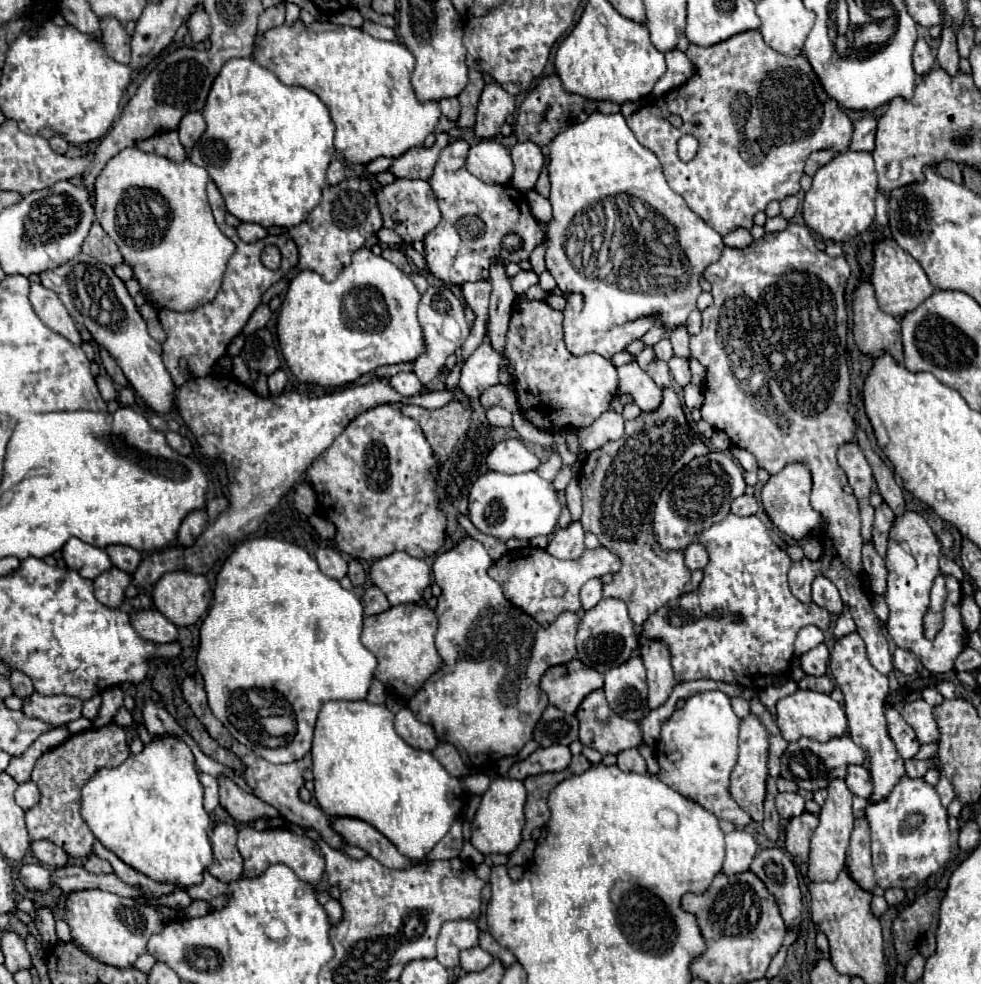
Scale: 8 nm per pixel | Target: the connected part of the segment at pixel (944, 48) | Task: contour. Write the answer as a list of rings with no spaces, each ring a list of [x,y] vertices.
[[[950,26],[942,28],[942,36],[940,36],[940,48],[938,48],[938,62],[940,66],[950,74],[958,74],[958,48],[956,48],[956,34]]]

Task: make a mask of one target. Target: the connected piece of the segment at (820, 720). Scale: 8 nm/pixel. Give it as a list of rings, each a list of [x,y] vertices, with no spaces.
[[[796,690],[792,696],[778,700],[776,714],[778,714],[776,724],[788,742],[798,742],[802,736],[814,738],[818,742],[826,742],[826,740],[848,734],[848,720],[846,720],[844,706],[840,702],[832,700],[828,694],[822,694],[822,692]]]

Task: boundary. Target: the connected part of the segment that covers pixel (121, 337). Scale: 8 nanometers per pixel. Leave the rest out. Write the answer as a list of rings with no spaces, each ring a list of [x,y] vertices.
[[[78,254],[66,264],[40,274],[42,286],[58,294],[70,316],[84,324],[94,340],[102,344],[118,362],[132,388],[156,412],[168,412],[174,406],[174,384],[162,364],[162,346],[148,334],[146,322],[138,314],[124,282],[116,276],[112,266],[98,262],[92,256]]]

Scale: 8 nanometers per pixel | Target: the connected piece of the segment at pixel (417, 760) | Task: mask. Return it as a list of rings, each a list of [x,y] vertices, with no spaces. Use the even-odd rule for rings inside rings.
[[[326,702],[318,714],[312,742],[314,796],[330,818],[356,818],[378,828],[410,860],[426,858],[464,812],[464,788],[448,774],[432,752],[408,746],[394,730],[394,714],[386,706],[358,702]]]

